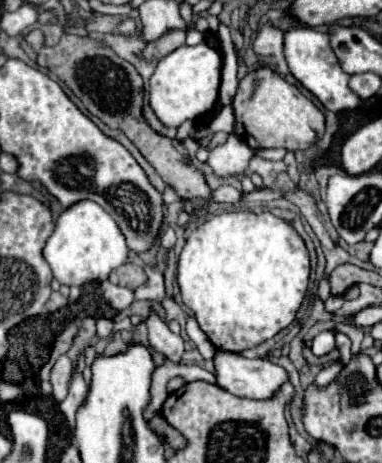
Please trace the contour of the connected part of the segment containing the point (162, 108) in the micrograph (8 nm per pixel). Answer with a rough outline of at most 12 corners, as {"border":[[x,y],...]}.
{"border":[[205,42],[161,58],[149,104],[167,128],[213,110],[223,58]]}

